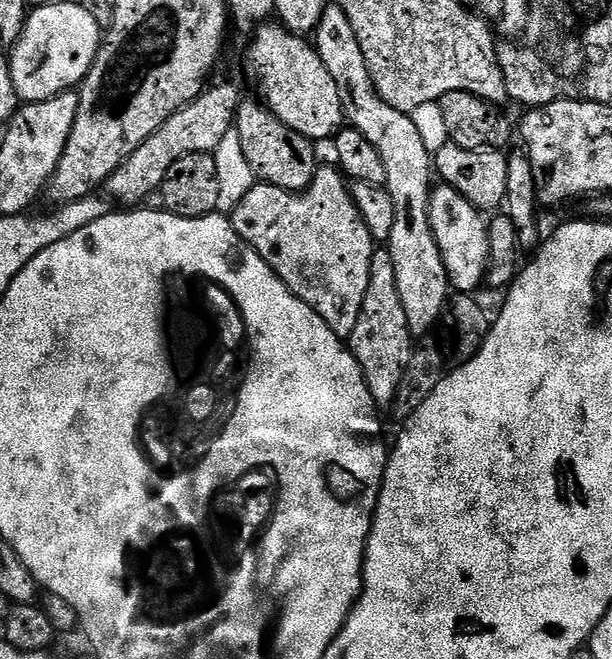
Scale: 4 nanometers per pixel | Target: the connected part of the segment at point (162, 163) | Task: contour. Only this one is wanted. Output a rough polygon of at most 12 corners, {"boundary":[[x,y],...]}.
{"boundary":[[236,84],[205,87],[114,170],[107,195],[140,206],[186,154],[233,131]]}

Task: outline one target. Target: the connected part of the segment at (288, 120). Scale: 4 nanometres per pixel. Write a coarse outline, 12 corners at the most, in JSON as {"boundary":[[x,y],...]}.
{"boundary":[[279,22],[251,40],[266,107],[307,140],[345,123],[315,47]]}

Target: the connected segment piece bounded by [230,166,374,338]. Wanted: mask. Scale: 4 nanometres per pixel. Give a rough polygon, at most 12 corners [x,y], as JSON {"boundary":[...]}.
{"boundary":[[339,167],[281,204],[253,184],[233,230],[336,336],[374,241]]}

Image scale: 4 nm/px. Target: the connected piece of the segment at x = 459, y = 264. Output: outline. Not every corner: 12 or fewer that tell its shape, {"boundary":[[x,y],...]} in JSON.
{"boundary":[[458,190],[428,194],[449,285],[475,293],[488,270],[488,226]]}

